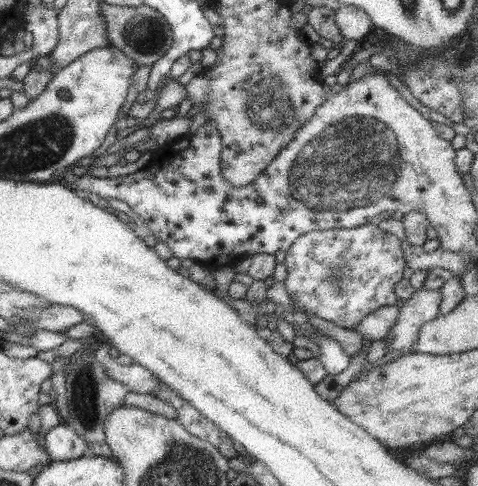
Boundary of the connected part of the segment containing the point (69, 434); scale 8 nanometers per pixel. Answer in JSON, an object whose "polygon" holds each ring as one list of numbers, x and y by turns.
{"polygon":[[66,424,55,426,45,434,44,450,49,462,76,460,84,454,86,449,87,444]]}

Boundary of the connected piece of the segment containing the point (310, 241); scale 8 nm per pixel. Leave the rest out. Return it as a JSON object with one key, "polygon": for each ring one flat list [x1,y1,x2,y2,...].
{"polygon":[[376,221,355,228,336,228,302,234,285,251,283,264,287,271,284,286,291,302,295,302,297,308,303,308,313,316,347,330,357,326,357,322,375,308,395,305,398,298,393,293,393,284,407,276,400,240,393,234,383,232]]}

